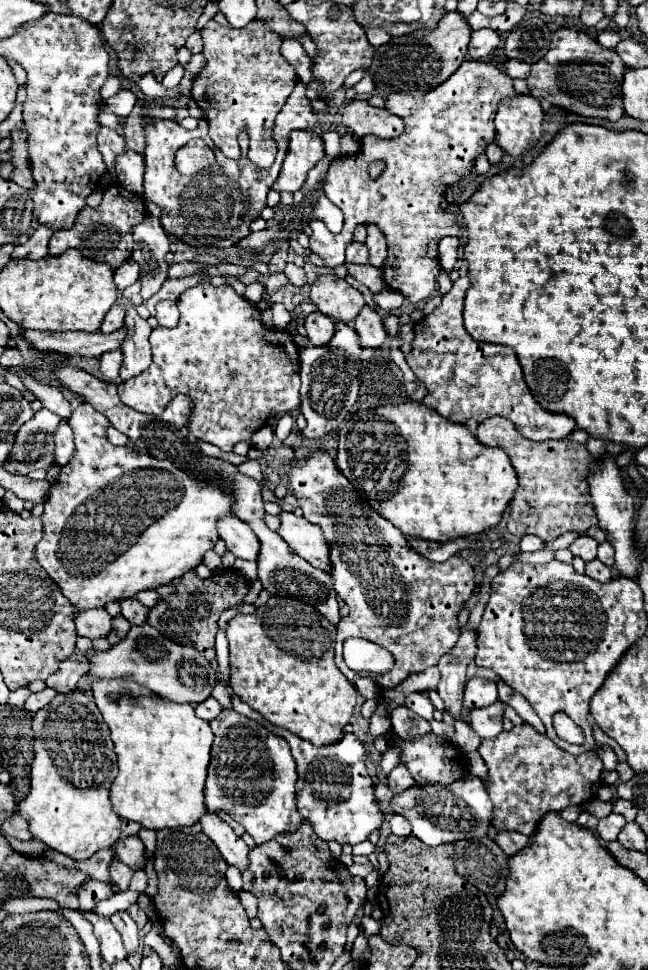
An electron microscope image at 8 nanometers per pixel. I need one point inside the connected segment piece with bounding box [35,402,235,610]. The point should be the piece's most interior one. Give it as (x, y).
(99, 545)

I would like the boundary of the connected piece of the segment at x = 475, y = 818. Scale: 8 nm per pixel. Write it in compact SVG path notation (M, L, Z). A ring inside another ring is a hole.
M467 774L467 778L459 778L447 786L415 784L399 794L393 794L389 806L395 814L401 814L409 820L409 824L413 826L413 836L417 836L427 846L455 840L475 840L479 836L485 836L491 818L491 800L485 792L483 782L473 774Z

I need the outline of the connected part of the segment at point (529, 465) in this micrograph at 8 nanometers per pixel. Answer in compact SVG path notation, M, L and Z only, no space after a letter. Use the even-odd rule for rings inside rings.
M503 416L487 418L477 428L477 438L487 446L497 446L507 452L517 472L519 486L513 500L509 502L507 528L515 536L535 534L541 540L555 540L565 532L585 534L597 524L595 510L587 496L587 464L595 460L587 448L573 440L547 440L533 442L521 436L515 424ZM543 502L547 506L543 508Z

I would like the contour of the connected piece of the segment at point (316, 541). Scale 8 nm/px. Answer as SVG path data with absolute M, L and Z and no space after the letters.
M281 510L279 520L281 526L277 533L291 546L291 550L295 550L295 554L299 554L315 568L327 572L327 540L323 540L321 528L285 510Z

